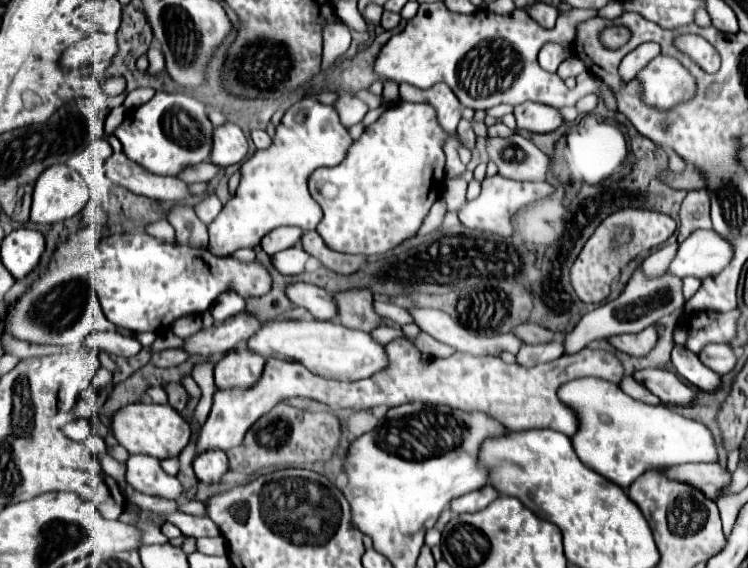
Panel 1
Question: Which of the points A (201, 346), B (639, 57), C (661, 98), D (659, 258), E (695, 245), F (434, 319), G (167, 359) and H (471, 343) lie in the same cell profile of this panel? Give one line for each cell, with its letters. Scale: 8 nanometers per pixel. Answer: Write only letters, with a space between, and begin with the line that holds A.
A
B
C
D
E
F H
G

